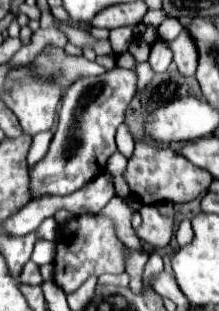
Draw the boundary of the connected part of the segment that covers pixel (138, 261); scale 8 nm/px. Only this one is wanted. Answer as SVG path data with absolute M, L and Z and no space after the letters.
M125 249L127 257L125 257L125 271L131 277L129 287L133 289L133 293L141 293L143 291L143 269L145 263L149 259L147 251L137 251L137 249Z

